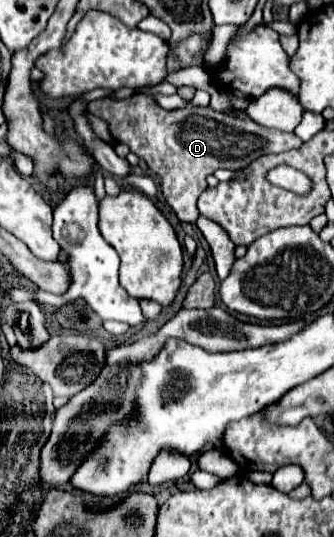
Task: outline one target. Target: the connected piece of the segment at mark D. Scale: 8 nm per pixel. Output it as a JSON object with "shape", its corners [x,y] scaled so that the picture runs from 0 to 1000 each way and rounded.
{"shape":[[[398,175],[368,186],[332,186],[332,182],[278,186],[278,190],[260,190],[260,205],[278,209],[284,216],[308,220],[326,231],[326,246],[332,246],[338,261],[380,268],[392,276],[392,283],[404,283],[416,294],[428,294],[440,302],[440,309],[482,331],[482,361],[542,413],[584,413],[596,406],[590,369],[608,358],[608,350],[620,350],[614,331],[626,324],[638,324],[650,313],[740,313],[757,298],[769,298],[787,287],[853,283],[853,279],[895,276],[907,268],[883,250],[781,238],[757,223],[710,223],[680,212],[668,216],[662,209],[638,205],[632,197],[614,197],[614,201],[560,197],[560,201],[536,201],[536,205],[494,205],[440,175]]]}

